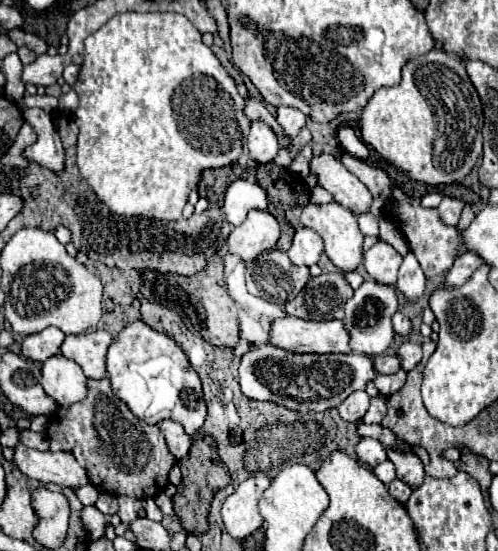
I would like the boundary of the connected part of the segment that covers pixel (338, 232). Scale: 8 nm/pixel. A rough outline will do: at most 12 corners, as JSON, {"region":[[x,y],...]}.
{"region":[[331,201],[309,203],[301,223],[343,271],[363,261],[357,217]]}

